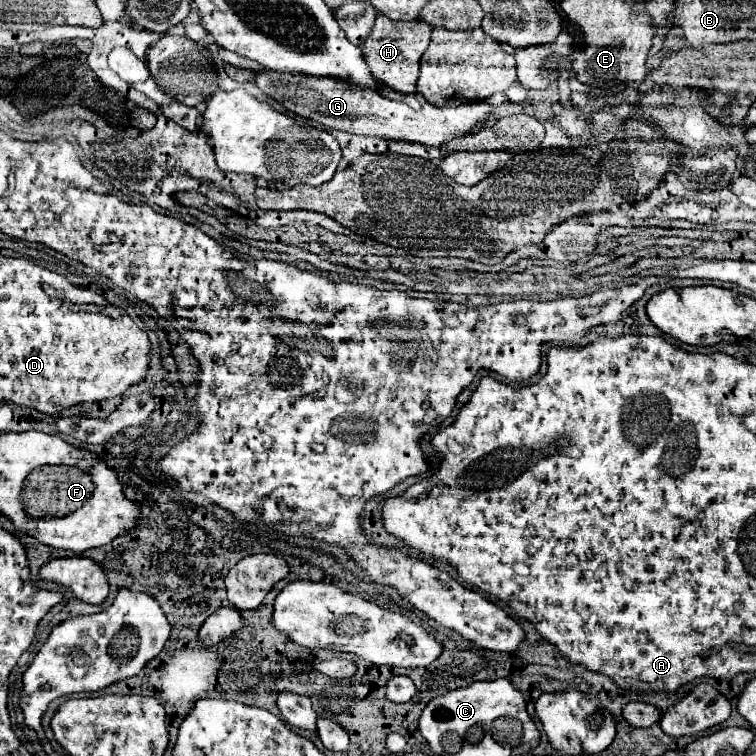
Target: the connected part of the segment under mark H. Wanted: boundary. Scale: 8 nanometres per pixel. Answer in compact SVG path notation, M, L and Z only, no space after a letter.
M377 14L373 30L369 38L363 42L365 62L373 78L377 78L379 82L385 82L385 86L395 90L397 94L403 94L403 96L417 94L419 60L423 56L423 50L429 46L429 38L431 38L431 26L423 20L393 22L383 14Z

